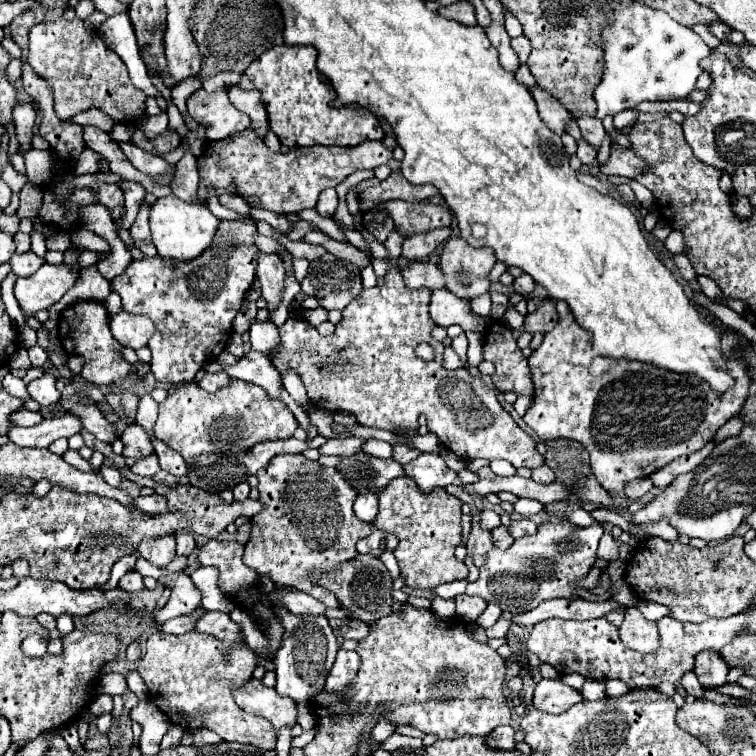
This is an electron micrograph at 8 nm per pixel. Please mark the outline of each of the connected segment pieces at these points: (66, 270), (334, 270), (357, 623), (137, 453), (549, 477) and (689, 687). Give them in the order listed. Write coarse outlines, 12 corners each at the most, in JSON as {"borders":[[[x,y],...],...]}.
{"borders":[[[44,264],[18,278],[14,294],[28,316],[56,304],[80,272]],[[332,254],[310,262],[302,292],[344,310],[360,270]],[[350,620],[341,628],[345,640],[362,640],[368,624]],[[138,424],[126,426],[120,440],[124,458],[154,452],[148,434]],[[544,466],[532,470],[532,480],[550,484],[556,474]],[[686,672],[680,680],[682,688],[694,698],[704,694],[694,672]]]}

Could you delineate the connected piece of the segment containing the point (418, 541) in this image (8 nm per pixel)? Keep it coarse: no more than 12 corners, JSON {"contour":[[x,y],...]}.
{"contour":[[408,476],[380,492],[372,524],[396,534],[406,586],[466,578],[460,506]]}

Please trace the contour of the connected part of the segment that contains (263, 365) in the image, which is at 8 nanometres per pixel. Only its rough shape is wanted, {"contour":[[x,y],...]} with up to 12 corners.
{"contour":[[250,350],[234,366],[212,360],[206,372],[226,372],[232,378],[262,386],[280,398],[280,372],[272,362]]}

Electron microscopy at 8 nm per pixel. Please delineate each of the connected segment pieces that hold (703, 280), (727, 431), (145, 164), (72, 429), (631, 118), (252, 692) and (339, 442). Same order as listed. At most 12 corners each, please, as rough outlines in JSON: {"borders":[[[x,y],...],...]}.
{"borders":[[[698,276],[702,292],[712,300],[722,296],[720,288],[708,276]],[[734,416],[716,432],[716,442],[736,436],[744,422]],[[120,144],[130,164],[148,174],[174,174],[160,156]],[[66,412],[32,428],[12,426],[18,446],[48,448],[58,438],[82,430],[78,416]],[[622,110],[614,116],[614,128],[624,130],[636,122],[636,110]],[[262,680],[232,690],[242,710],[276,730],[296,724],[296,704]],[[332,438],[320,446],[322,454],[352,456],[360,438]]]}

